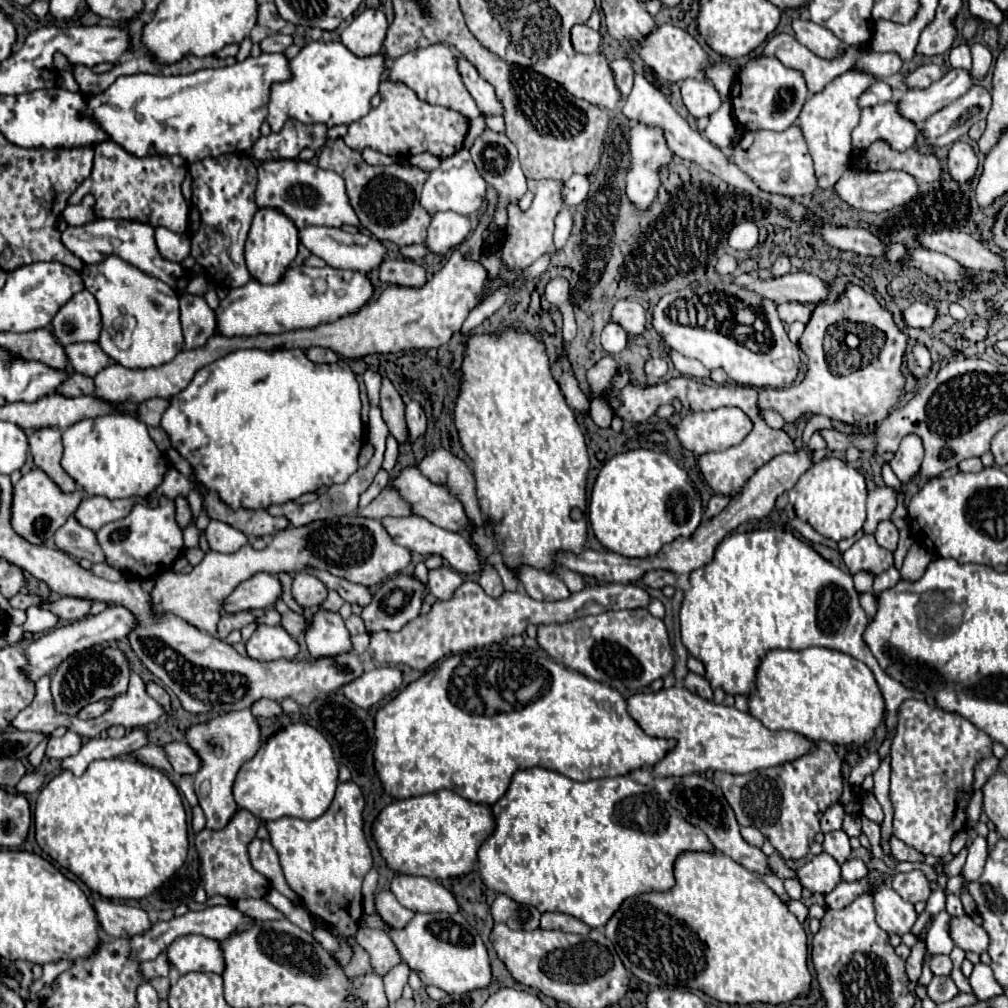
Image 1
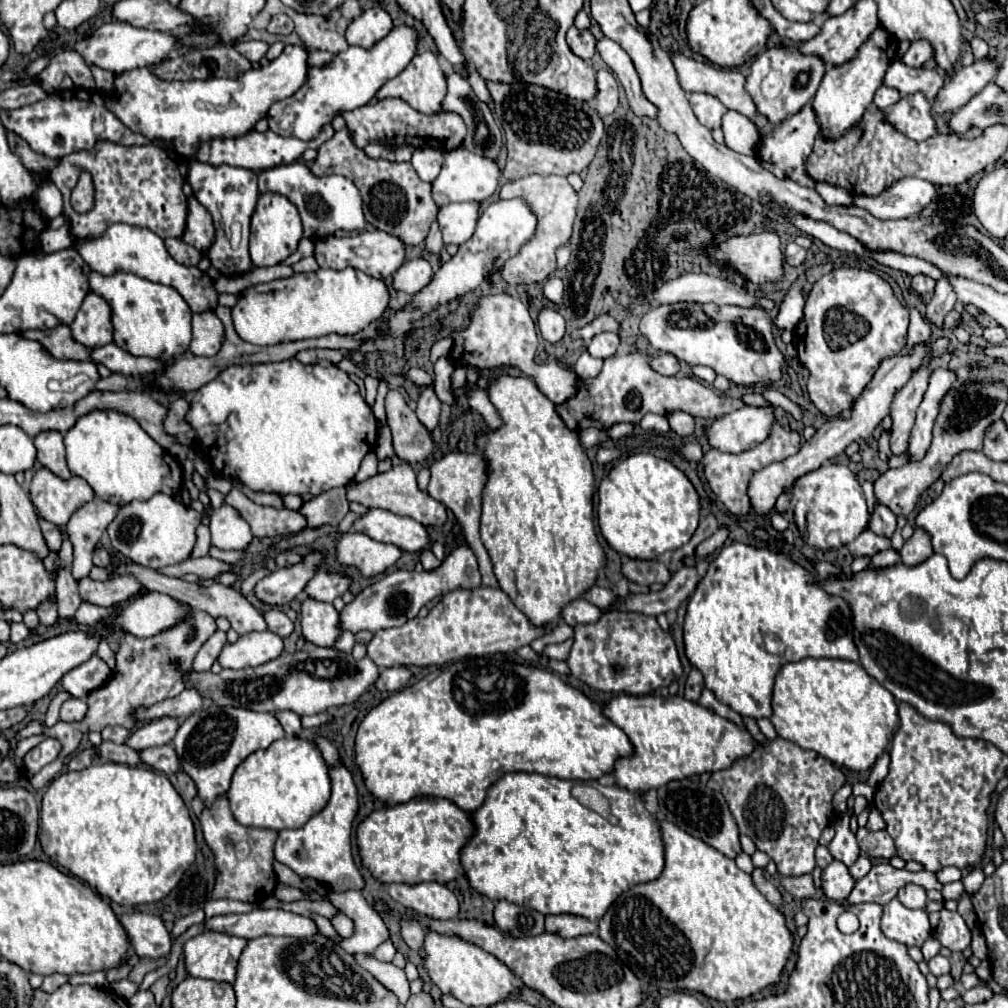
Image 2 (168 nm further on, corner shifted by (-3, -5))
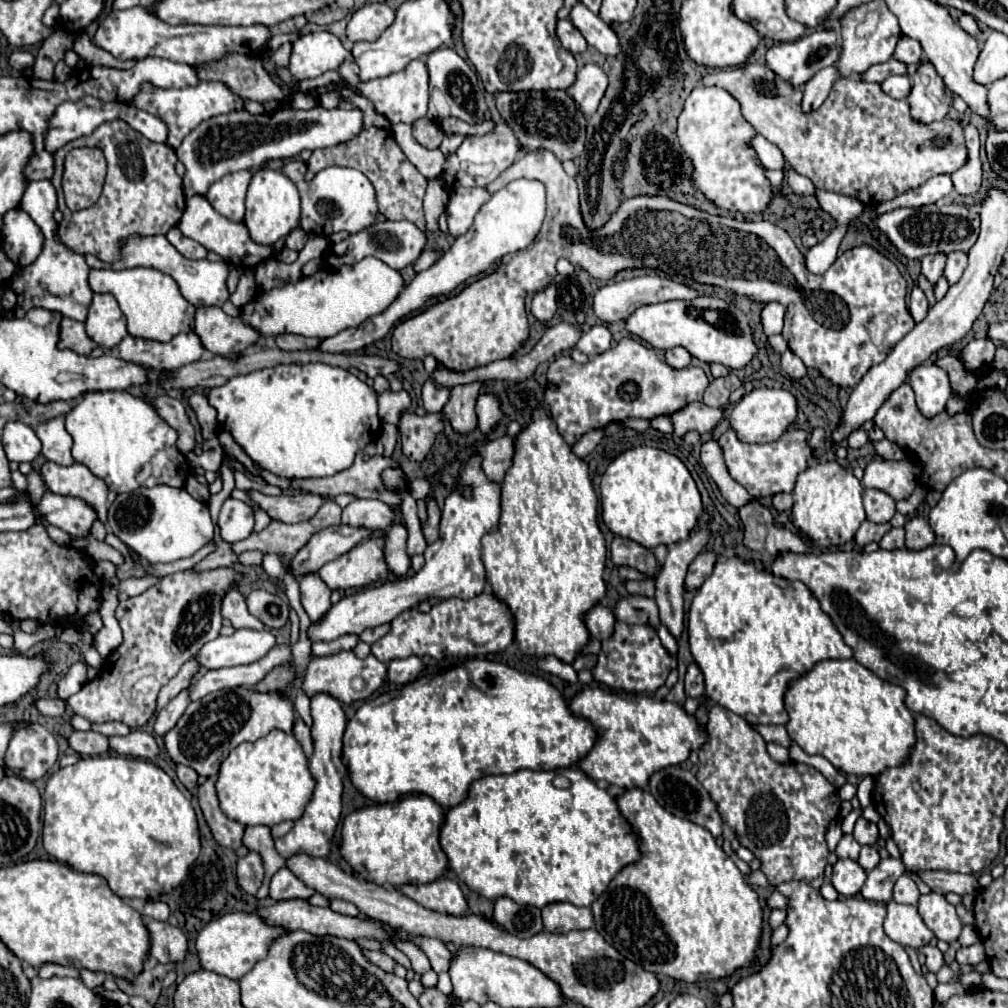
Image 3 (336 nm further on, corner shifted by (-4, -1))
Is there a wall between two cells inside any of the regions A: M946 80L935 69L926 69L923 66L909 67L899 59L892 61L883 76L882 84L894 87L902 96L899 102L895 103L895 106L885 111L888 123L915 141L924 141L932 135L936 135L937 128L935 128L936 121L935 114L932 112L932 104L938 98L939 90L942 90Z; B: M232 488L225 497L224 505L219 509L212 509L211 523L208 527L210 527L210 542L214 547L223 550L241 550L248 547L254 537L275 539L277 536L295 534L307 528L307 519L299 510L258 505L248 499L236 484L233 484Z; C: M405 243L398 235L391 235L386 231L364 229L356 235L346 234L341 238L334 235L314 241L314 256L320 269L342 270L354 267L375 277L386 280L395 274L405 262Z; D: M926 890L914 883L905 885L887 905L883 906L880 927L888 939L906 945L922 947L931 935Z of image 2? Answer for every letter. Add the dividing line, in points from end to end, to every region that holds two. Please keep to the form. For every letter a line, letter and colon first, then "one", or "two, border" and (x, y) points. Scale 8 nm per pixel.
A: two, border (902, 96), (920, 90), (932, 103)
B: two, border (224, 503), (227, 502), (238, 512), (248, 524), (254, 536)
C: one
D: two, border (895, 898), (909, 908), (922, 908), (925, 910)

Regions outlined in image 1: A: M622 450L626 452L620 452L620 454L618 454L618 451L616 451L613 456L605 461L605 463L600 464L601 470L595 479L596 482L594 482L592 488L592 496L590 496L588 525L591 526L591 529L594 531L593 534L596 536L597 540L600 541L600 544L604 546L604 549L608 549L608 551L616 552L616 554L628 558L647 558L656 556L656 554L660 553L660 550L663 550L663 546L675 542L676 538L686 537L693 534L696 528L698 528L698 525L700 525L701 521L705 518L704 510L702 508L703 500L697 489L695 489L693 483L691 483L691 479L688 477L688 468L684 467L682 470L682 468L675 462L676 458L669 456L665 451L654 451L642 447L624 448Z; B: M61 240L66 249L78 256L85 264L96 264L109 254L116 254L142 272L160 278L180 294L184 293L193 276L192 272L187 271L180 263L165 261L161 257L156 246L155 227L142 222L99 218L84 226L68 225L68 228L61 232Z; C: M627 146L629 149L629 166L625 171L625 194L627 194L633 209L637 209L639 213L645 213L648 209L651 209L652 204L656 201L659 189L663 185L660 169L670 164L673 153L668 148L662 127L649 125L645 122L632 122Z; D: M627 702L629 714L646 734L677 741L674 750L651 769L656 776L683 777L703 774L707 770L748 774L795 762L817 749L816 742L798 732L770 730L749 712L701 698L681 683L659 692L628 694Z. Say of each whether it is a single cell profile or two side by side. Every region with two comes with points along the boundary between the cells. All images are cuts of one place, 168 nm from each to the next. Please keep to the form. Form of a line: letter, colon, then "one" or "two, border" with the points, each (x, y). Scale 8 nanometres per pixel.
A: one
B: one
C: one
D: one

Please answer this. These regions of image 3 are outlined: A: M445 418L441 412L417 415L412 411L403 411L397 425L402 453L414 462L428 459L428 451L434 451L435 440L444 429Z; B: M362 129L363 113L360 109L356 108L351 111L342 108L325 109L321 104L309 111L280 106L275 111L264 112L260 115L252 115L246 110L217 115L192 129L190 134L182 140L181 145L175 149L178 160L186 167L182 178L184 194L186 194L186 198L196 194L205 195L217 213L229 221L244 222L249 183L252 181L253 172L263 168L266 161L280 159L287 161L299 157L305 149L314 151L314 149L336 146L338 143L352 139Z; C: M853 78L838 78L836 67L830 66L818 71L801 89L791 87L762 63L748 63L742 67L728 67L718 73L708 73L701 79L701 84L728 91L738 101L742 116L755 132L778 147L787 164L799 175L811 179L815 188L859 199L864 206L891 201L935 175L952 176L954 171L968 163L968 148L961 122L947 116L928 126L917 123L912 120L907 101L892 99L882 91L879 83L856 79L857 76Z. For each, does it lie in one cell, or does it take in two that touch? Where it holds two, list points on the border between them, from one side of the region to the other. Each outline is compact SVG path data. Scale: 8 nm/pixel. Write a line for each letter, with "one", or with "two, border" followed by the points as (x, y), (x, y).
A: one
B: two, border (252, 172), (248, 169), (227, 172), (218, 178), (207, 189), (205, 194)
C: two, border (838, 78), (816, 110), (809, 112), (801, 110), (802, 89)

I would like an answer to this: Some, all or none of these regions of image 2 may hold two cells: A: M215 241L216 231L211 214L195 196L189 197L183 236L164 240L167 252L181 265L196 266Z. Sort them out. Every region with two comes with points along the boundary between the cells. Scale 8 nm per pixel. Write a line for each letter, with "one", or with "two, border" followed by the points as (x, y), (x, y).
A: two, border (180, 238), (192, 246), (203, 254)

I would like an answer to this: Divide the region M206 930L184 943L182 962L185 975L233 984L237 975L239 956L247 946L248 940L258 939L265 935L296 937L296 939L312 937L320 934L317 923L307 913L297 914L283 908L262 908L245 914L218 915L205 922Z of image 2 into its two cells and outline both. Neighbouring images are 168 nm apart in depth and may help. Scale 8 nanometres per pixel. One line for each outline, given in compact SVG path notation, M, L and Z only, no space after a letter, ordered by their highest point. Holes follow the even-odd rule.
M262 908L245 914L218 915L205 922L206 930L229 933L247 940L265 935L312 937L320 934L317 923L307 913L297 914L283 908Z
M205 930L184 943L182 962L185 975L233 984L237 975L239 956L247 946L248 940L213 930Z

